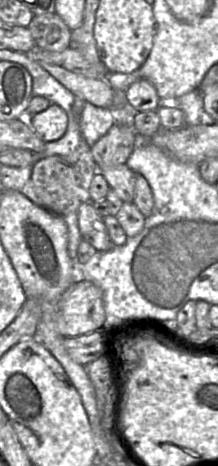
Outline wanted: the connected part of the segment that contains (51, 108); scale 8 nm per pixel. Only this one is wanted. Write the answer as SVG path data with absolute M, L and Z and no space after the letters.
M50 104L45 110L28 117L28 121L45 143L60 139L68 126L66 112L56 104Z

